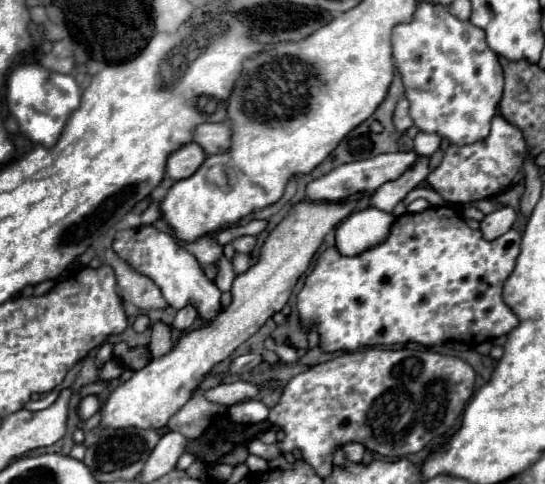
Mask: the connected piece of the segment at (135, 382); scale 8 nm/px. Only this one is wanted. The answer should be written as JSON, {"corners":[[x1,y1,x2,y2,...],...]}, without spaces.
{"corners":[[353,195,349,203,309,203,309,199,295,203,287,217,269,233,259,251,259,261,235,277,231,287,231,305,223,307,207,325,181,335,167,355,151,359,143,369,133,371,127,381,115,387,103,407,101,425,111,429,165,427,167,419,191,399,191,393,203,381,203,377,253,333,257,333,257,329,261,329,265,321,273,317,273,313,283,309,295,283,309,269,309,263,323,243,323,237,347,215,351,215,361,197,363,195]]}

